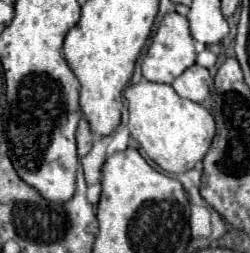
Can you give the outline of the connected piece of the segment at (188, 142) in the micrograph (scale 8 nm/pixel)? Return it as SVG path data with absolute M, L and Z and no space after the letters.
M148 80L130 84L124 90L124 98L128 100L128 130L132 138L162 170L170 174L182 174L192 170L196 162L204 158L216 128L212 114L202 104L180 98L168 84L156 84Z

